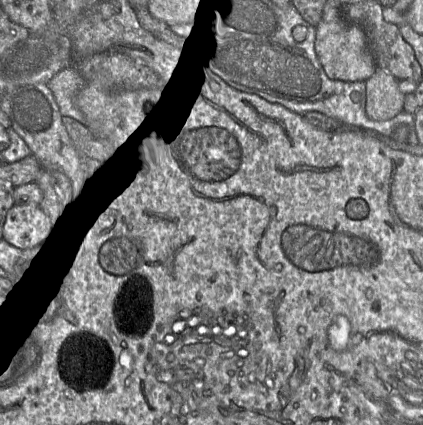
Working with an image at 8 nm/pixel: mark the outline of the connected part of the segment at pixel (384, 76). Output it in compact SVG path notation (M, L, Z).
M382 69L365 81L368 118L375 121L392 119L403 111L405 94L398 88L398 80Z

